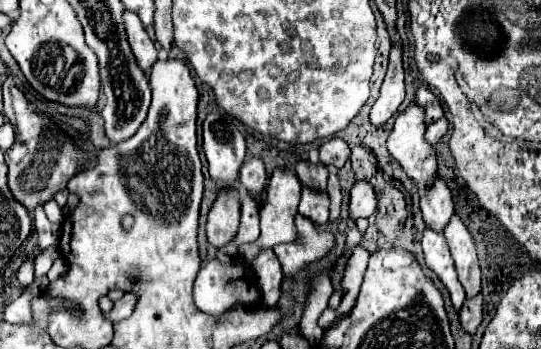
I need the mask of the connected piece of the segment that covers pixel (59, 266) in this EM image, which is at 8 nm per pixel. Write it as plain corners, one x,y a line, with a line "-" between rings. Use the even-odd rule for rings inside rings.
58,257
58,259
54,261
54,265
52,265
52,269
48,271
48,279
54,281
54,279
58,279
60,275
64,275
66,271
68,271
68,263
64,261
64,257

